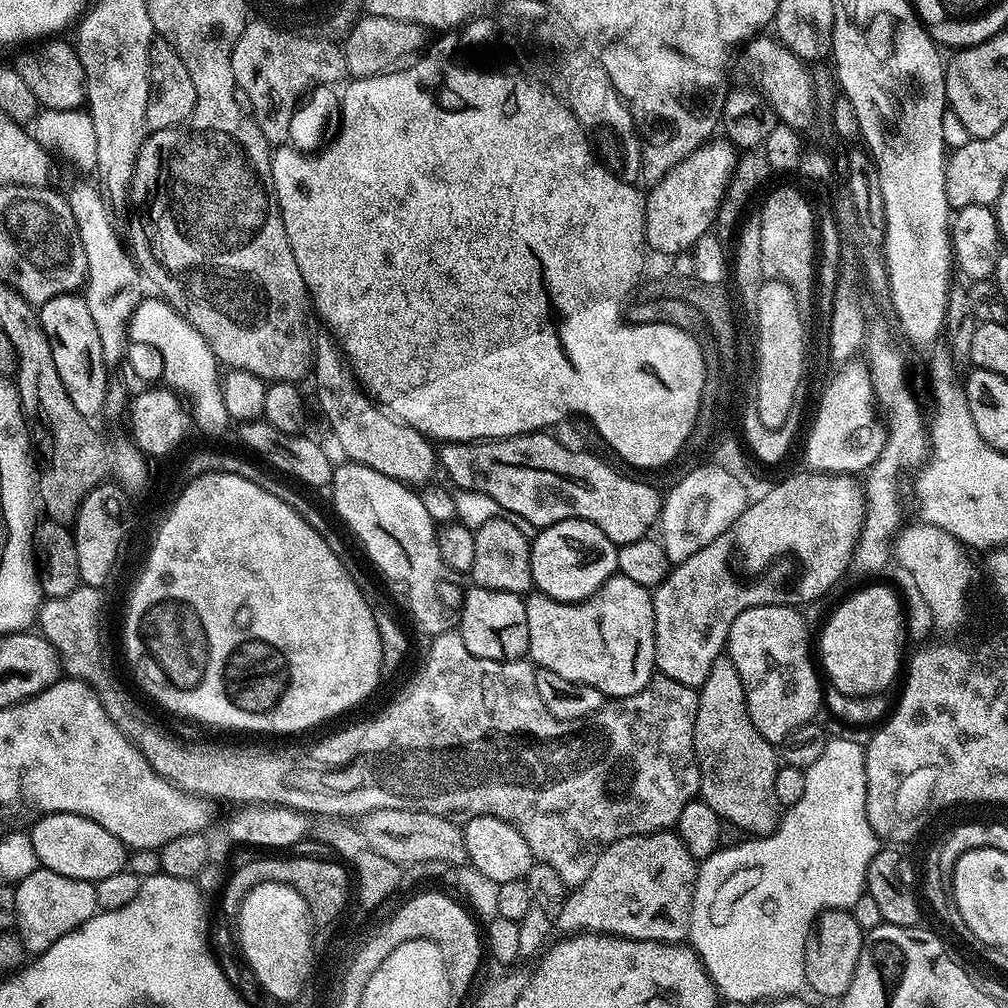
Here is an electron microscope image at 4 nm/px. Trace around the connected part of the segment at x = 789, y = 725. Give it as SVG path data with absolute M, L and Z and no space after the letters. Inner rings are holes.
M767 604L742 610L730 626L726 645L726 654L731 657L734 666L738 666L738 678L742 678L750 722L754 722L754 730L758 730L758 734L774 746L783 745L790 733L802 725L813 723L817 719L816 711L822 708L821 677L813 653L812 656L808 653L808 628L796 612L799 611L795 607L786 604Z

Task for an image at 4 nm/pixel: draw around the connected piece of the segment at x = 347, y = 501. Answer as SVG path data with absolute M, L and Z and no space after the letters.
M351 462L337 463L332 470L332 504L344 524L360 539L366 555L372 564L388 580L401 584L408 591L408 608L416 619L416 624L428 638L441 636L443 632L451 632L459 625L460 607L464 604L465 589L460 588L457 577L442 562L442 554L438 554L436 541L437 525L426 514L426 506L419 495L416 496L411 487L394 478L386 478L386 474L378 474L378 470L370 470L370 466Z

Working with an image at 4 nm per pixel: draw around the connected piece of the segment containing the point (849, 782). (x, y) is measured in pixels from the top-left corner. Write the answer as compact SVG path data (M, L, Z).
M829 739L826 750L822 750L822 758L818 762L811 764L805 771L806 790L802 790L802 798L794 802L781 815L780 822L776 826L775 832L769 832L767 836L757 836L755 838L744 838L741 844L721 846L716 849L712 856L708 856L699 865L696 874L696 889L692 899L692 913L690 914L690 930L688 940L691 948L704 963L704 969L708 972L708 977L716 984L716 991L725 1001L737 1000L747 1006L755 1005L757 1001L779 1001L781 998L795 997L805 987L804 983L804 959L806 958L806 942L808 935L812 932L812 925L816 922L816 917L823 912L832 909L850 910L858 898L865 895L866 870L874 858L874 854L880 851L882 841L876 835L875 830L870 826L870 818L866 814L866 766L864 765L864 753L866 751L863 743L856 740L836 740Z

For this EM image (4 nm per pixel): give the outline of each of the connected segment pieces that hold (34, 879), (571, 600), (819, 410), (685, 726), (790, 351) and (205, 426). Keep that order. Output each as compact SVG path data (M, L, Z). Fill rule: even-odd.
M38 867L34 870L34 874L26 874L26 878L22 878L15 885L15 889L16 928L20 941L24 943L24 949L29 954L45 952L54 942L58 942L58 938L62 938L78 926L82 926L98 911L96 907L96 886L93 881L66 878L62 874L54 874L54 870L49 868Z
M563 520L539 529L531 537L532 582L541 596L560 600L563 604L575 604L588 600L602 585L617 575L616 549L594 522L585 520ZM536 535L536 536L535 536Z
M853 362L837 374L840 375L829 382L828 389L820 396L820 405L816 408L812 429L809 430L808 441L804 444L804 460L808 463L805 465L814 472L864 474L884 449L886 429L878 419L878 405L872 395L872 383L868 377L867 367L863 363Z
M656 674L641 692L621 696L615 702L605 703L595 714L582 720L559 720L554 718L554 714L550 714L550 710L546 710L544 704L540 704L540 832L528 832L528 828L524 828L521 834L522 838L526 838L526 846L530 846L533 857L539 863L554 866L554 870L558 870L566 886L586 882L586 878L590 878L590 870L594 870L594 862L598 862L600 855L614 842L631 836L648 836L651 832L675 829L682 810L686 810L688 803L697 799L700 791L700 771L694 750L694 718L698 714L699 697L697 689L682 686L682 682L674 682L670 678ZM627 756L632 759L632 800L611 800L604 793L608 788L608 775L611 774L612 767Z
M764 280L758 290L757 316L754 319L754 345L761 349L760 383L755 390L758 417L768 427L781 427L786 423L790 408L798 401L796 391L804 376L805 320L800 317L794 290L784 282Z
M163 298L141 299L128 322L128 339L133 345L149 344L160 352L164 363L163 383L179 394L190 409L191 419L208 436L220 436L230 425L226 402L222 402L222 368L215 354L210 350L206 338L190 326L182 313L168 305Z

